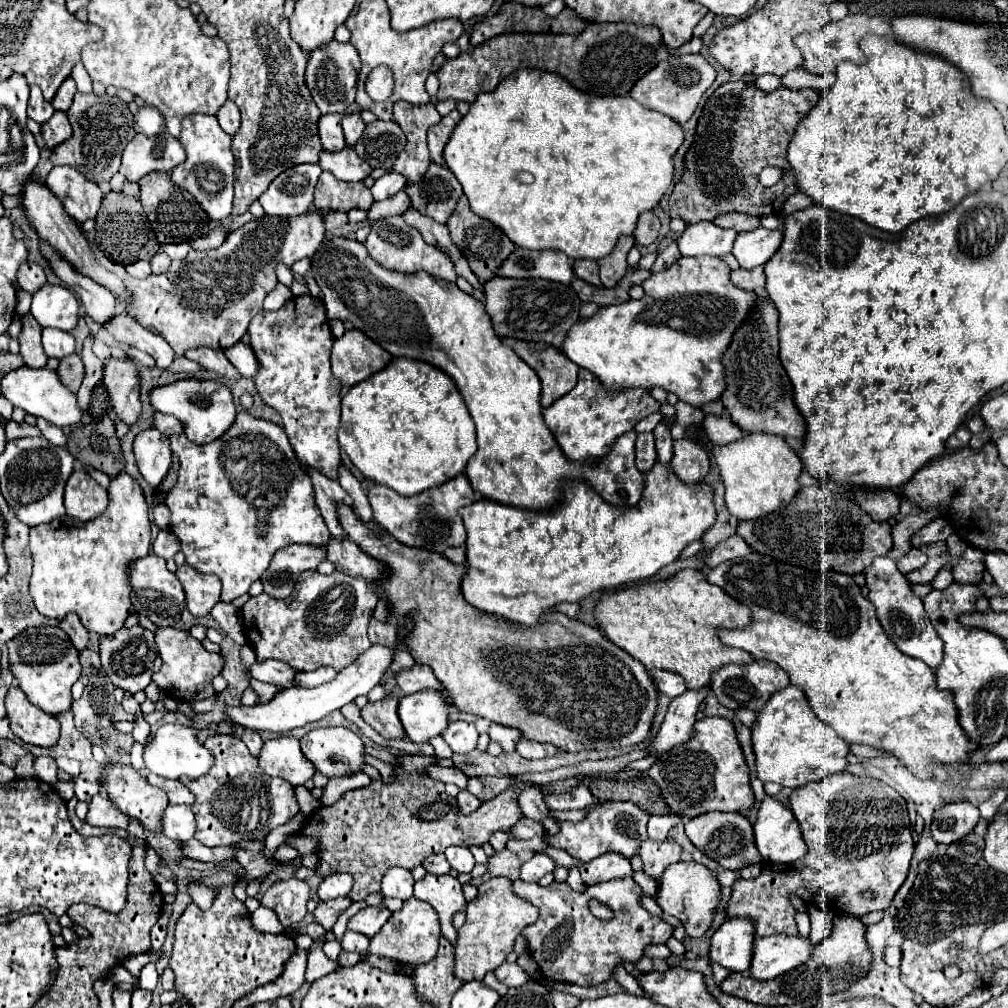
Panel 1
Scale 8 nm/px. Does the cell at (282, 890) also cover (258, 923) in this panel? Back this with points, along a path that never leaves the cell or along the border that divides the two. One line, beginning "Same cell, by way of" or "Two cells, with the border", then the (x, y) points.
Two cells, with the border (261, 905), (263, 905), (263, 907), (268, 907), (269, 909), (272, 909), (277, 914), (279, 921), (281, 921), (285, 929)

